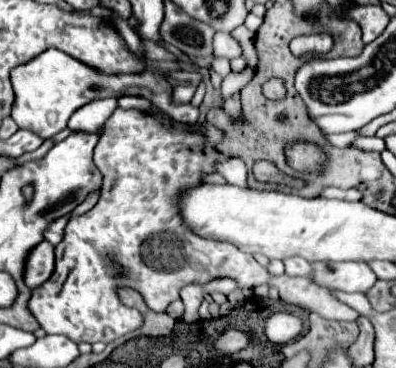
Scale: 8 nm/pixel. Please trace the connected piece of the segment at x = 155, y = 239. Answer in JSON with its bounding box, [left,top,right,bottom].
[28,109,376,342]

